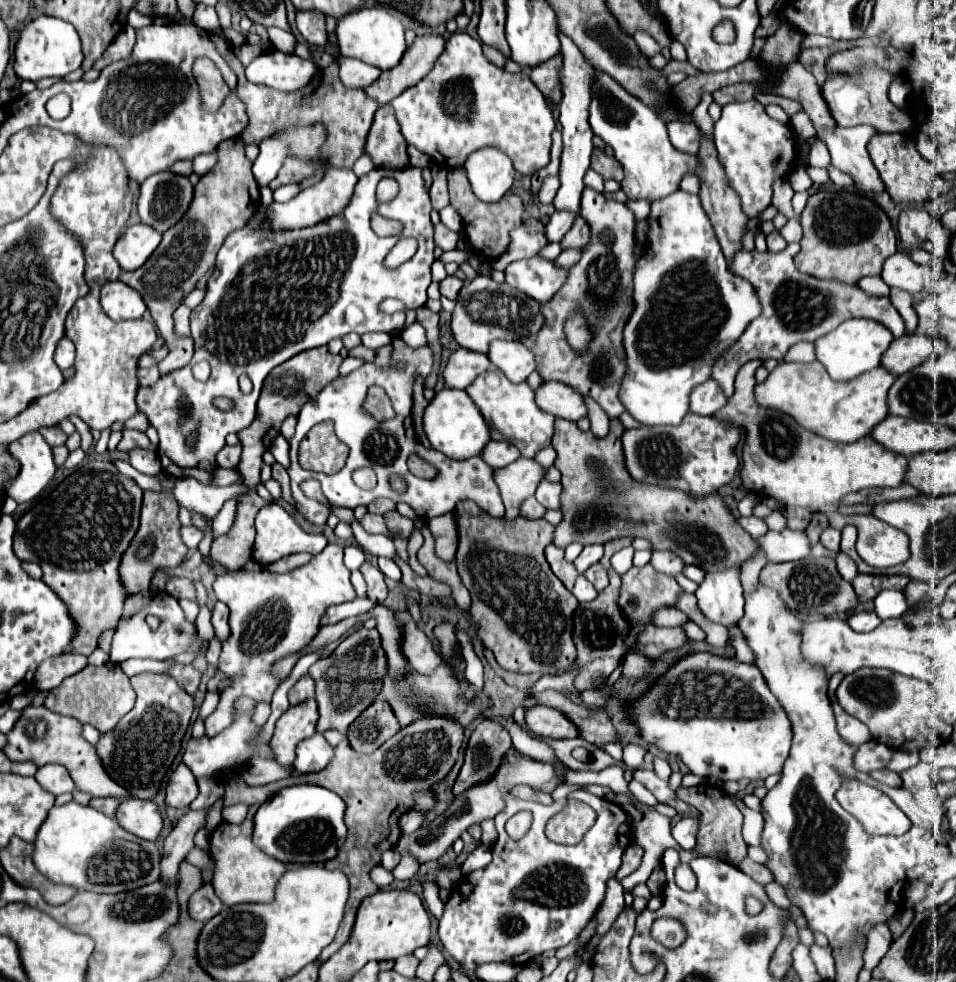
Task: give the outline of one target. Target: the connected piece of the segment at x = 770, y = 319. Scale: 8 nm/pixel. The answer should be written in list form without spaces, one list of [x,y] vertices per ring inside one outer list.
[[[789,243],[784,251],[738,251],[730,269],[746,277],[760,291],[762,315],[748,325],[744,335],[712,365],[712,379],[718,381],[724,395],[734,393],[734,377],[738,369],[750,359],[782,359],[786,351],[798,341],[816,341],[818,337],[836,329],[842,321],[864,317],[882,323],[894,337],[904,335],[904,321],[888,297],[870,297],[858,285],[846,285],[832,279],[816,279],[800,273],[794,257],[800,251],[799,243]]]

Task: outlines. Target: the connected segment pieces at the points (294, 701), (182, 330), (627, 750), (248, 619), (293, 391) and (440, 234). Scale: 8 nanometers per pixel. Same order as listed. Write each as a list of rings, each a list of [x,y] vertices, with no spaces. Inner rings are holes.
[[[310,675],[300,677],[298,683],[296,683],[296,685],[290,689],[290,693],[288,693],[290,705],[298,705],[298,703],[302,703],[302,701],[306,701],[306,699],[312,699],[312,697],[314,697],[314,681],[312,681]]]
[[[184,303],[178,305],[178,309],[174,311],[174,327],[176,327],[176,333],[178,335],[190,337],[188,335],[188,317],[190,317],[190,309]]]
[[[626,745],[626,747],[624,747],[622,763],[626,765],[626,771],[624,771],[626,783],[632,779],[632,769],[636,769],[636,767],[642,763],[644,755],[646,755],[646,749],[640,747],[640,745]]]
[[[328,545],[310,563],[290,573],[228,573],[214,581],[214,593],[230,609],[230,635],[222,641],[222,653],[218,669],[232,679],[232,685],[220,693],[220,703],[212,715],[206,717],[206,735],[212,737],[232,721],[232,705],[236,697],[248,695],[256,703],[270,701],[278,687],[278,679],[272,675],[272,665],[278,657],[300,651],[316,635],[320,617],[330,605],[356,599],[356,591],[350,583],[350,571],[344,565],[344,547]]]
[[[316,347],[308,349],[304,353],[298,353],[296,357],[288,359],[284,365],[278,365],[272,369],[272,373],[266,377],[262,385],[262,393],[258,399],[258,409],[256,409],[256,419],[238,433],[240,443],[242,443],[242,459],[240,459],[240,475],[242,483],[246,487],[256,487],[260,483],[260,469],[262,469],[263,454],[274,441],[274,437],[280,433],[280,425],[284,417],[298,413],[306,401],[316,397],[316,393],[332,383],[338,377],[338,367],[342,363],[340,355],[330,355],[326,347]]]
[[[438,223],[434,227],[434,241],[438,247],[442,247],[444,251],[452,251],[456,249],[456,243],[458,243],[458,233],[456,231],[450,231],[446,225]]]

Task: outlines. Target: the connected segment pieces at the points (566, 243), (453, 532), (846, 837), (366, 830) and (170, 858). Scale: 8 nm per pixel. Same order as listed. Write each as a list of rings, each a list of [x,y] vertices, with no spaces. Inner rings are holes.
[[[576,217],[572,229],[562,237],[560,247],[562,249],[580,249],[580,247],[584,247],[588,243],[588,237],[590,237],[588,223],[584,223],[582,217]]]
[[[446,513],[428,521],[430,531],[436,539],[436,555],[442,561],[454,561],[456,545],[458,545],[458,525],[456,513]]]
[[[758,585],[758,591],[746,597],[746,613],[738,623],[748,645],[756,653],[758,669],[762,671],[770,691],[774,693],[774,697],[786,711],[792,723],[792,731],[794,731],[792,747],[782,767],[782,777],[762,799],[760,813],[764,817],[764,829],[760,835],[760,847],[768,855],[768,861],[764,865],[774,875],[774,881],[784,887],[792,905],[802,909],[802,913],[808,919],[808,927],[812,931],[824,933],[832,947],[840,947],[846,941],[854,939],[858,931],[864,931],[864,935],[868,935],[868,931],[878,921],[890,921],[894,917],[894,913],[898,911],[902,903],[906,871],[916,867],[918,847],[922,845],[928,833],[938,835],[938,827],[934,829],[928,823],[926,813],[922,811],[922,807],[916,803],[916,799],[912,797],[908,789],[888,787],[872,779],[868,773],[856,773],[856,769],[852,769],[852,753],[858,747],[844,745],[844,741],[840,741],[840,735],[836,733],[832,707],[826,695],[828,691],[826,673],[820,667],[808,665],[808,661],[802,659],[802,653],[800,653],[800,627],[802,625],[804,621],[784,607],[776,591],[764,585]],[[844,779],[866,781],[872,787],[886,793],[890,799],[894,799],[896,805],[900,805],[900,809],[912,821],[912,827],[900,837],[874,837],[874,835],[864,833],[864,829],[860,829],[860,823],[850,813],[846,813],[834,797],[834,793],[840,789]]]
[[[424,717],[424,719],[418,719],[412,725],[400,729],[372,755],[356,753],[344,739],[334,749],[334,759],[322,771],[294,775],[292,781],[290,779],[286,781],[286,785],[288,783],[310,783],[310,785],[326,787],[326,789],[334,791],[336,795],[340,795],[342,801],[346,803],[344,823],[348,827],[348,839],[342,845],[340,853],[334,859],[330,859],[324,867],[338,869],[348,877],[350,895],[346,901],[340,929],[338,929],[334,941],[320,955],[322,961],[330,959],[348,941],[360,901],[378,891],[378,885],[370,879],[370,871],[376,865],[380,865],[382,853],[386,849],[394,849],[394,845],[398,843],[398,839],[402,835],[402,831],[398,827],[400,815],[404,815],[408,809],[412,809],[416,805],[414,793],[432,789],[432,785],[440,783],[448,775],[448,771],[456,763],[456,757],[458,757],[458,751],[462,745],[462,737],[464,737],[464,729],[458,723],[442,719],[442,717]]]
[[[206,809],[202,811],[188,811],[178,825],[172,829],[172,833],[164,841],[164,855],[160,861],[160,879],[168,885],[176,883],[178,879],[178,867],[184,861],[186,853],[194,847],[194,835],[204,825]]]

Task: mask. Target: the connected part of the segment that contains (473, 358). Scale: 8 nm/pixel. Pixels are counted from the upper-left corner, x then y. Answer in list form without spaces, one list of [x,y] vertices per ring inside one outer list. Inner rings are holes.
[[[460,347],[450,355],[442,371],[442,377],[446,381],[446,387],[466,389],[488,367],[490,367],[490,361],[484,353],[476,353],[476,351],[468,351]]]

